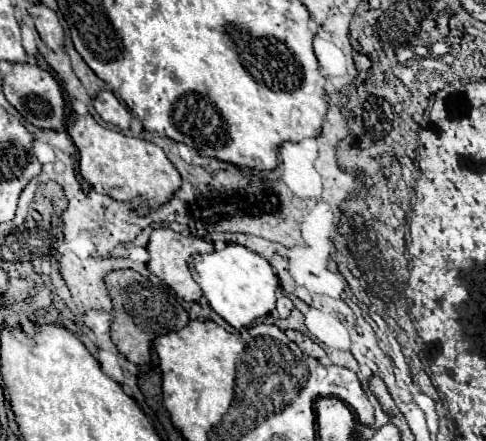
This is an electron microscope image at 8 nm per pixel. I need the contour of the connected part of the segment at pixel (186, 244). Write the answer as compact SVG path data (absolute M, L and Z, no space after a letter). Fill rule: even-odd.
M159 227L153 229L149 243L147 243L147 253L149 253L149 263L147 269L151 273L155 273L159 279L163 279L181 299L185 301L199 301L201 297L201 287L193 281L191 271L189 271L189 257L195 253L209 253L213 249L213 245L201 237L183 237L181 233L175 233L169 227Z

